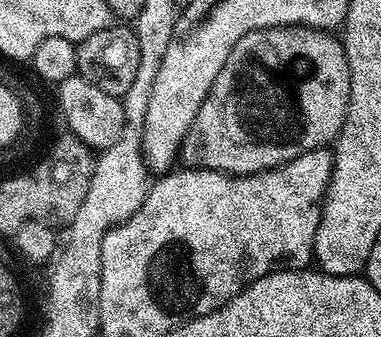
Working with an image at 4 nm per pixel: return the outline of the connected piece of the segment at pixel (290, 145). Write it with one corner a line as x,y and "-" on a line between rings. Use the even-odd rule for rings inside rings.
299,24
251,30
231,50
231,58
223,62
219,78
211,86
191,130
181,143
179,160
191,168
225,172
228,176
253,176
272,168
283,167
288,160
299,158
316,148
332,145
345,116
349,113
351,74
345,45
332,31
302,28

